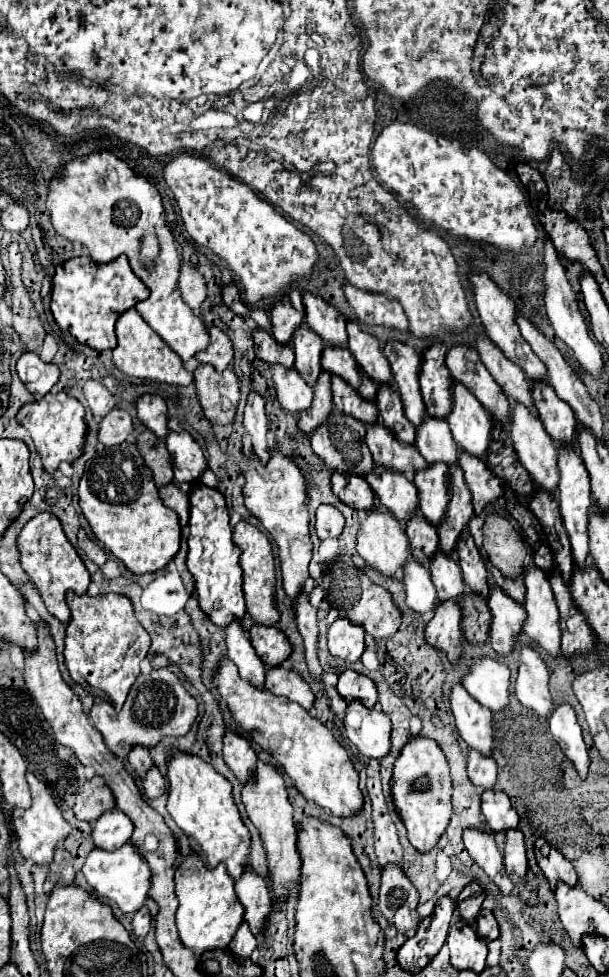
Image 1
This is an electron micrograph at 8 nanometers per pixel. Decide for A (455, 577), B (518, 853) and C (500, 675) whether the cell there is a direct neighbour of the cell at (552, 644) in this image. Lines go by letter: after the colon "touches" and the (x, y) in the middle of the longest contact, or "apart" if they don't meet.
A: apart
B: apart
C: apart

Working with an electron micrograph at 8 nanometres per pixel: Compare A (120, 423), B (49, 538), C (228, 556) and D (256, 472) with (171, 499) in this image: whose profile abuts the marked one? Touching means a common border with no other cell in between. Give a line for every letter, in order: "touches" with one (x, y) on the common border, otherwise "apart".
A: apart
B: apart
C: touches (188, 509)
D: apart

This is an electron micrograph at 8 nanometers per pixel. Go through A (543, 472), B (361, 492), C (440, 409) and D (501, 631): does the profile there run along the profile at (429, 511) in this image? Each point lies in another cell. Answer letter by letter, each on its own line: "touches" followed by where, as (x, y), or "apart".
A: apart
B: apart
C: apart
D: apart

